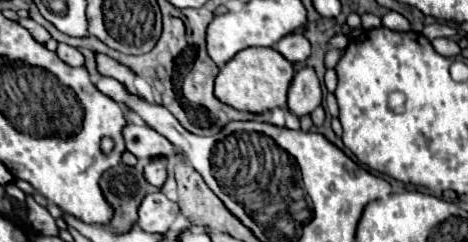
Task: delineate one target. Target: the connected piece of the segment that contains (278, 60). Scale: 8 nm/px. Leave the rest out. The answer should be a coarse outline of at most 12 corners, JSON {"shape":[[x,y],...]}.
{"shape":[[243,48],[215,96],[241,112],[287,104],[293,66],[273,48]]}

